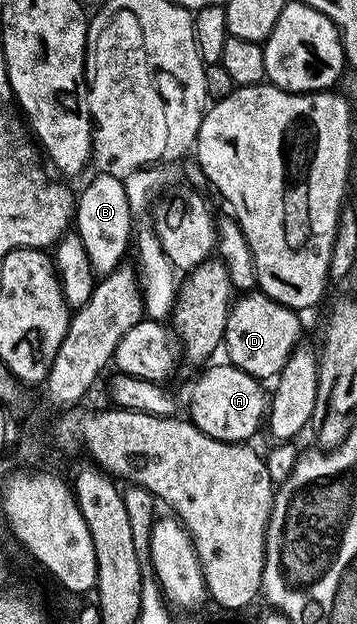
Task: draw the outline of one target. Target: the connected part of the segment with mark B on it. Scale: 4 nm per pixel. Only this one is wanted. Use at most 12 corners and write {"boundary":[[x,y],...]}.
{"boundary":[[99,172],[77,196],[74,229],[91,267],[121,266],[134,233],[123,180]]}

